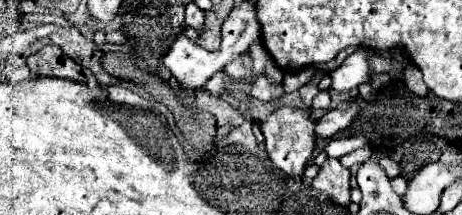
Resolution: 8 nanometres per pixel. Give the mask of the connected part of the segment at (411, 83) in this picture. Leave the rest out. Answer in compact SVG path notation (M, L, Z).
M415 64L405 66L405 84L407 84L407 88L409 88L411 92L415 92L415 94L419 94L419 96L425 96L425 94L429 92L429 88L427 88L425 82L423 82L423 74L417 70Z

